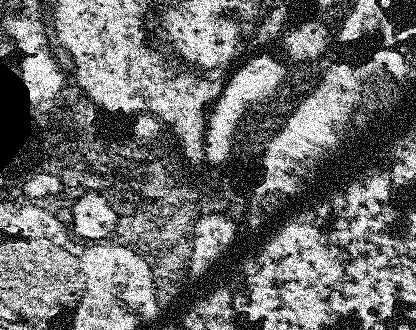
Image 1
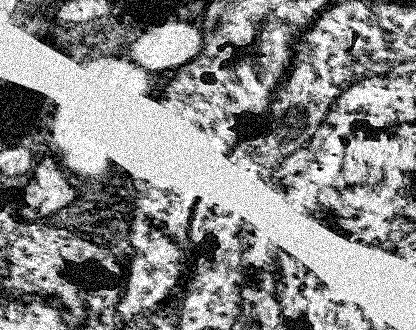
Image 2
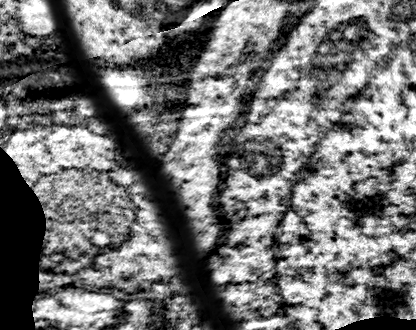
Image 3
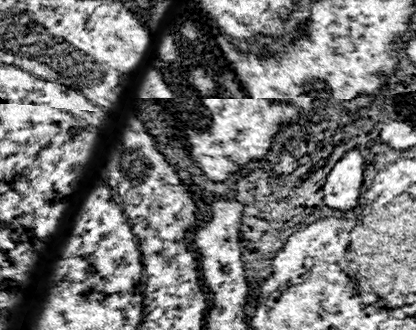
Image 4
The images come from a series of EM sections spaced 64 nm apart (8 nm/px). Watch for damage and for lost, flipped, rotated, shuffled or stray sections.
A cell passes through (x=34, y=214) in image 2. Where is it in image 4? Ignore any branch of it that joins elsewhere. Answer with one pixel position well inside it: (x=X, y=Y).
(x=341, y=185)

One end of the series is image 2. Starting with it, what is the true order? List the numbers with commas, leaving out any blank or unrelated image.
2, 3, 1, 4

